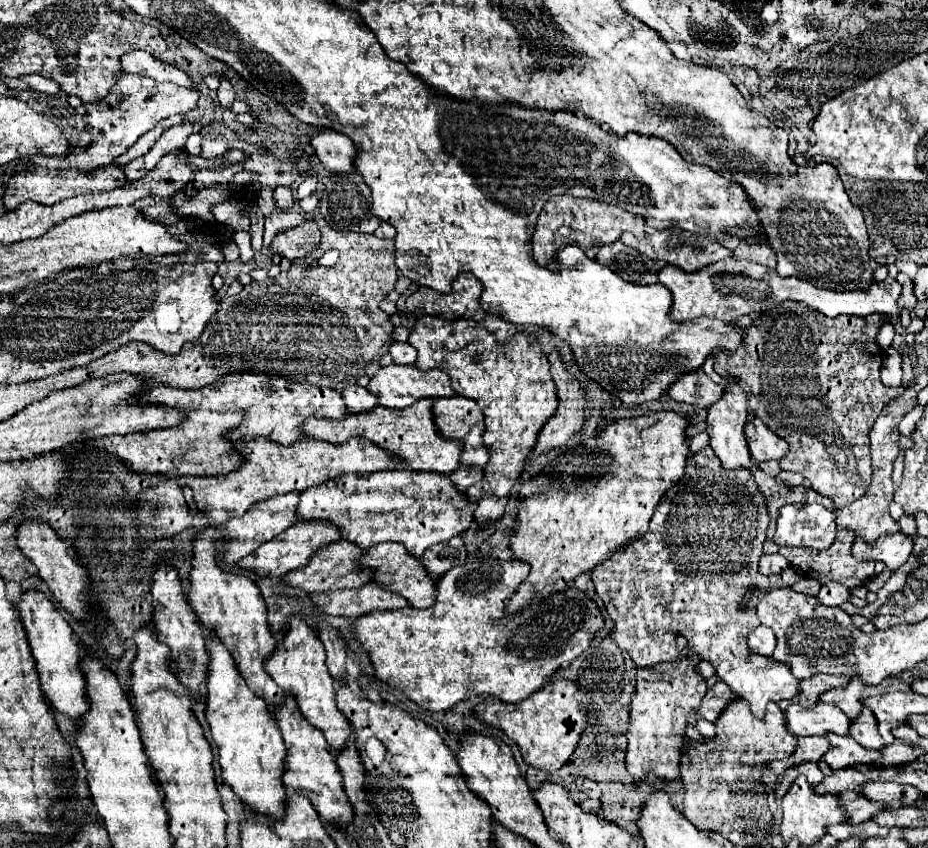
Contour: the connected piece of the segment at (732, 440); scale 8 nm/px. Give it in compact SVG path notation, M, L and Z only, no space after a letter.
M726 377L726 387L724 395L720 401L712 403L708 407L708 435L710 435L710 447L714 449L716 457L722 461L724 469L738 469L738 467L748 467L752 469L754 463L750 461L750 451L746 447L746 437L744 437L744 425L748 419L748 407L746 407L746 393L740 389L736 377Z

